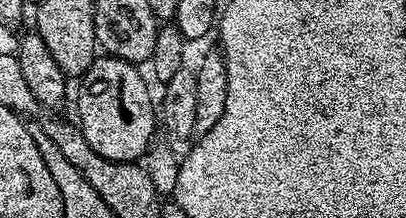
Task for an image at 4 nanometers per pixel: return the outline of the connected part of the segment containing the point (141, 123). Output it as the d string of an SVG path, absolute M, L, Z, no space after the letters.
M98 56L91 68L80 75L75 118L83 136L87 136L87 144L91 144L99 156L107 156L107 160L137 162L154 141L153 106L148 98L146 75L137 70L140 69L125 59Z

